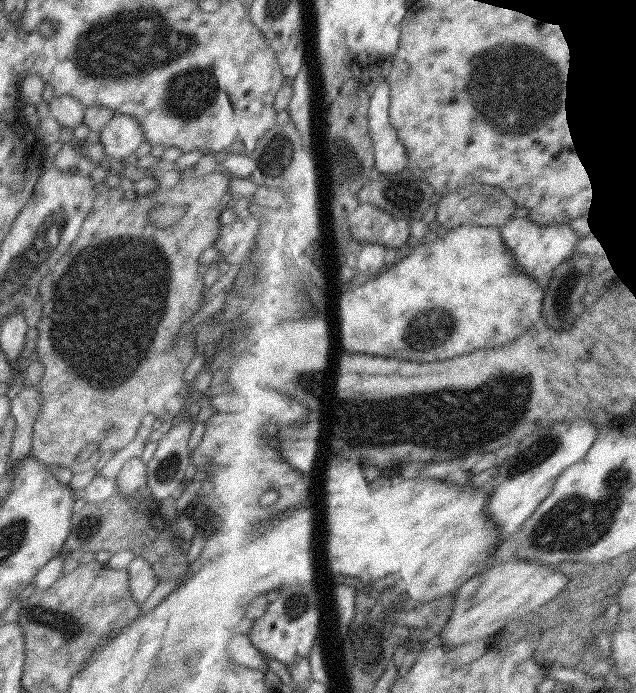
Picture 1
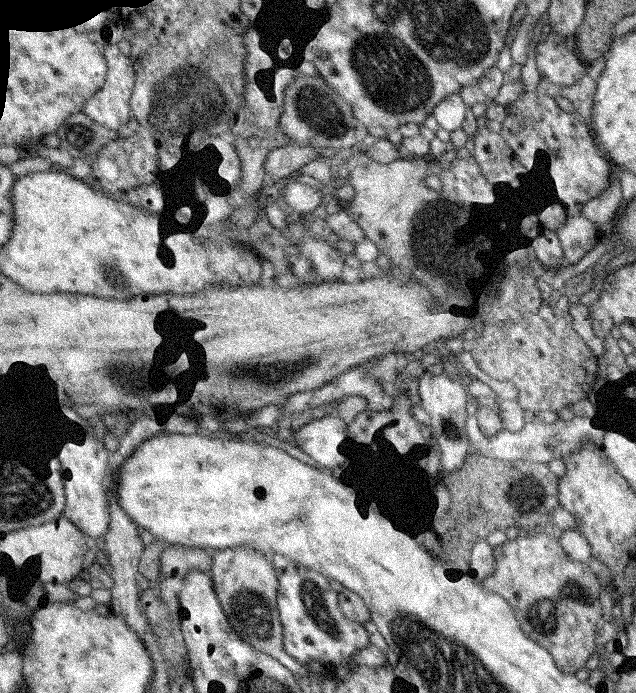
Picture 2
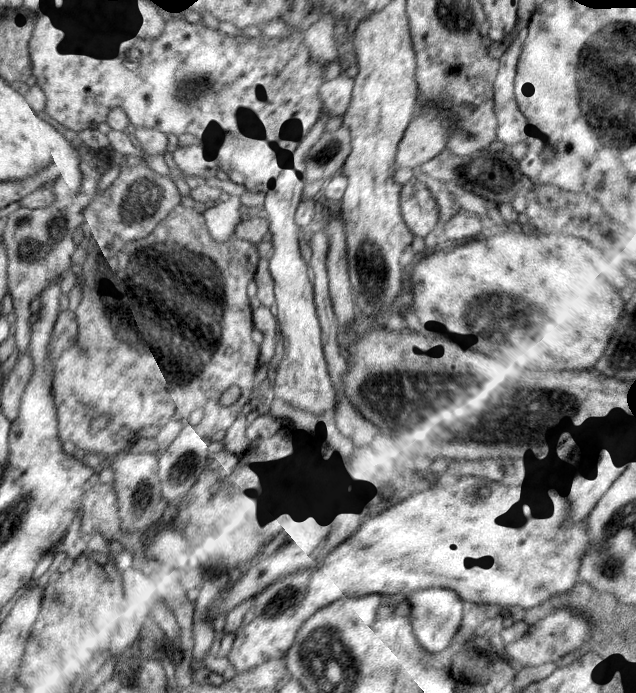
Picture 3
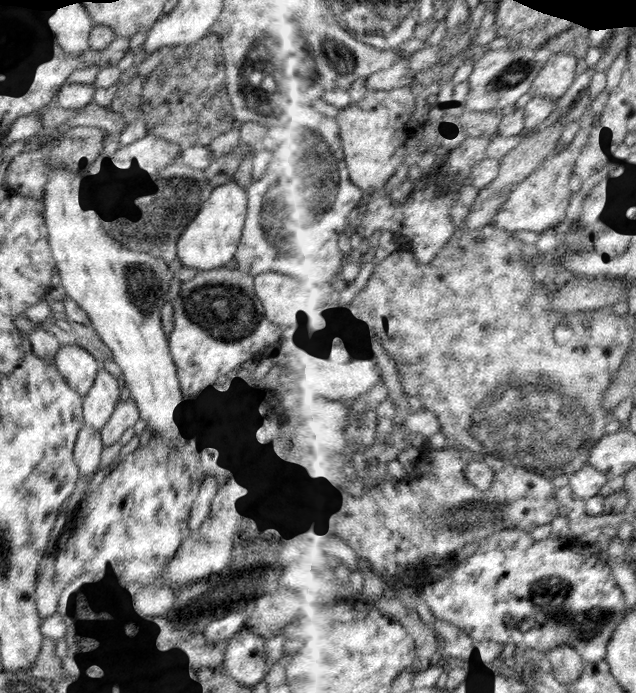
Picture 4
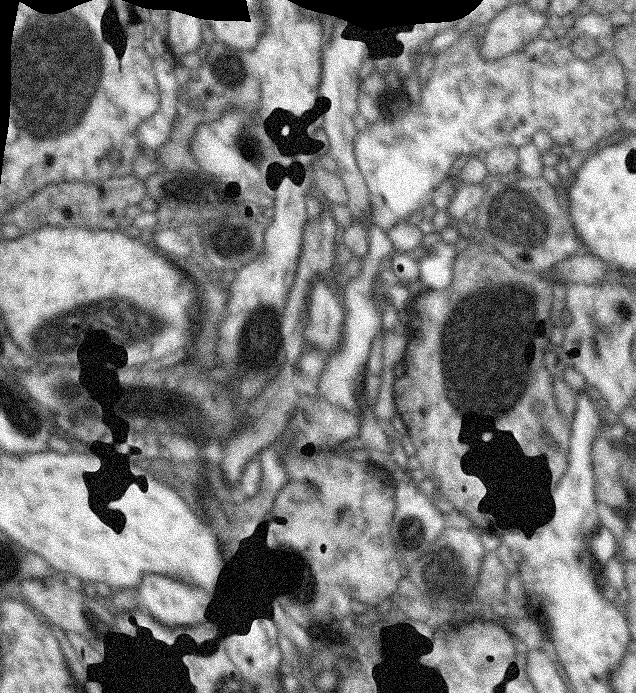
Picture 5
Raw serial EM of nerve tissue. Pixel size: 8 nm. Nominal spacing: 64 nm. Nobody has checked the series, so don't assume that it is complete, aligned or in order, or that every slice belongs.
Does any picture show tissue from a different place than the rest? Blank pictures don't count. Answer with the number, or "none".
4

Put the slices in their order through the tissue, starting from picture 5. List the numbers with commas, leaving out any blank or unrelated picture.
5, 3, 1, 2

